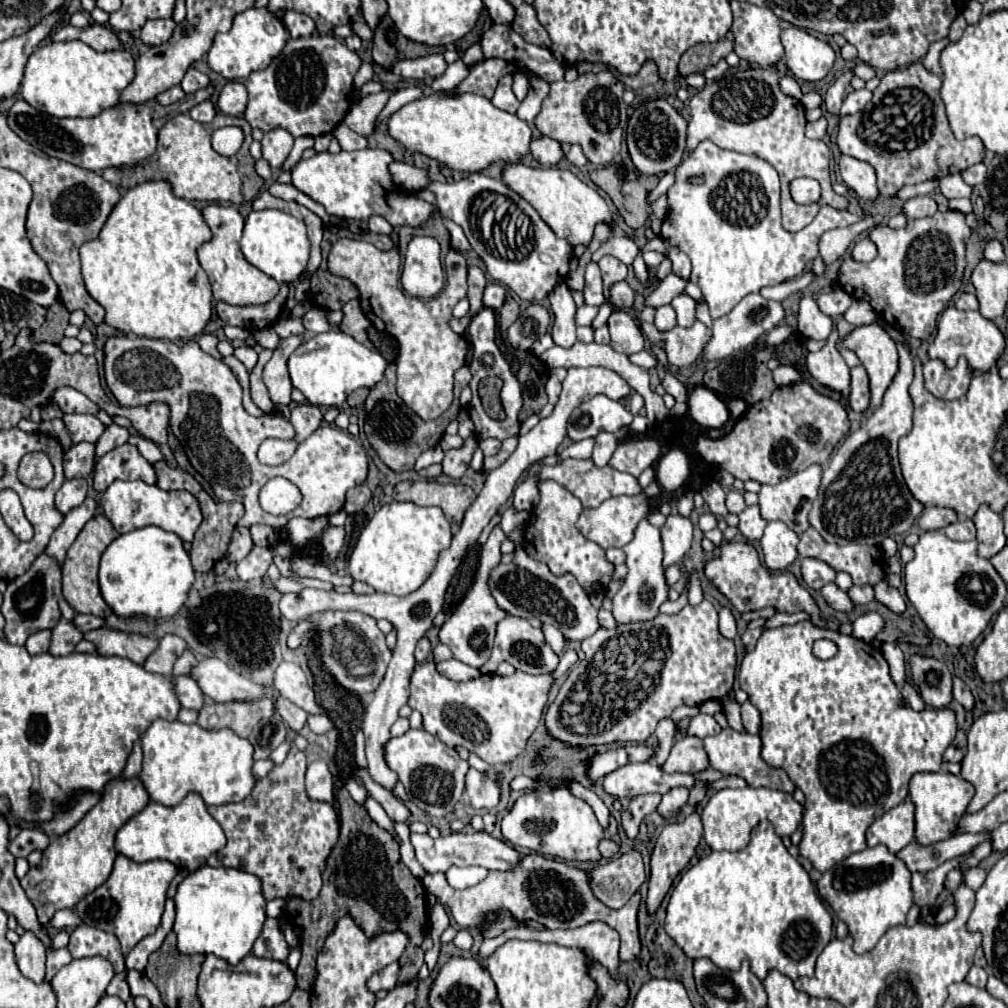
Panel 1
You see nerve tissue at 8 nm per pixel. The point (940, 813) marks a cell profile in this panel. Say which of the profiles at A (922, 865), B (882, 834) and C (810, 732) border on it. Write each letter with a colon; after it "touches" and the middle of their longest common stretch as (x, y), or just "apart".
A: touches (933, 842)
B: touches (914, 815)
C: touches (920, 772)

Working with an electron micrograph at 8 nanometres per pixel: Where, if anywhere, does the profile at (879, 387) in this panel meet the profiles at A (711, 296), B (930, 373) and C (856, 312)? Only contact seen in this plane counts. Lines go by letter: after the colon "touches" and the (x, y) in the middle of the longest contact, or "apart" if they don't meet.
A: apart
B: apart
C: touches (864, 324)

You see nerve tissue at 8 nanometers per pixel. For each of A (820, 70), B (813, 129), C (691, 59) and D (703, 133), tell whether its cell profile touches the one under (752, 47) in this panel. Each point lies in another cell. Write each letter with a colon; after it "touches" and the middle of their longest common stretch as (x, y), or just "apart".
A: touches (781, 42)
B: apart
C: touches (733, 41)
D: touches (767, 67)

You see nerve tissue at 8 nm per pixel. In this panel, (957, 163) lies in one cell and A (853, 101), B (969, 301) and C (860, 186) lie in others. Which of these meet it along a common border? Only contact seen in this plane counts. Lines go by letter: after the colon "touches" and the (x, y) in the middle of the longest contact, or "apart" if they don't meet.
A: touches (858, 110)
B: apart
C: touches (869, 164)

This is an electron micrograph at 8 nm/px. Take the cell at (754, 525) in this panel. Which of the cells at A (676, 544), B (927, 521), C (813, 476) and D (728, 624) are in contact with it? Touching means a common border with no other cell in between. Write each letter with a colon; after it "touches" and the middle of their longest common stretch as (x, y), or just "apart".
A: apart
B: apart
C: touches (760, 514)
D: apart

